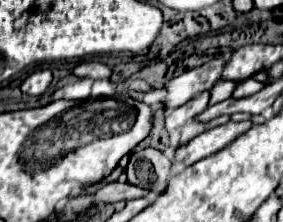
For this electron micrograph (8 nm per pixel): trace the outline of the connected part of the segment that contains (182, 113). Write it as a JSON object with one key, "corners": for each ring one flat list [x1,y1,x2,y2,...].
{"corners":[[203,92,199,94,197,98,189,100,187,104,175,108,175,112,171,112,167,118,165,118,165,128,171,132,175,128,181,128,185,122,189,122,191,118,199,116,205,108,207,108,207,102,209,102,209,92]]}

